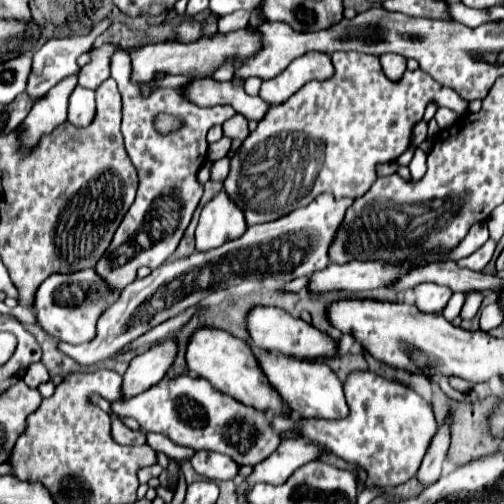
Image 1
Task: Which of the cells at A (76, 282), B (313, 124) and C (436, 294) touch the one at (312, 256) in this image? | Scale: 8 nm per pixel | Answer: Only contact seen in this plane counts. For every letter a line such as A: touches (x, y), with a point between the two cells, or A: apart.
A: touches (91, 339)
B: touches (300, 207)
C: apart

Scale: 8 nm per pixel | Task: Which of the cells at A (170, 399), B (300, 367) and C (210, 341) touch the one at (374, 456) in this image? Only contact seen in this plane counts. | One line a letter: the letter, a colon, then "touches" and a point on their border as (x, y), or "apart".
A: touches (270, 423)
B: touches (328, 419)
C: touches (280, 414)

